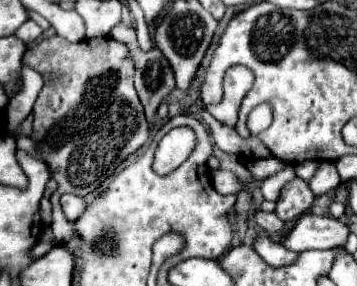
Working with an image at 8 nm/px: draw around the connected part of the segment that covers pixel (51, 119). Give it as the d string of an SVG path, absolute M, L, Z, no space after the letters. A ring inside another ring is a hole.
M61 36L47 38L37 46L29 48L23 60L33 66L37 72L61 72L53 84L43 86L39 98L33 106L33 142L37 150L43 154L45 162L51 168L51 176L59 182L57 192L51 196L53 202L53 222L51 230L55 234L57 244L67 244L77 236L73 222L69 222L59 206L59 196L65 192L73 192L79 196L87 196L97 190L115 170L127 160L133 152L145 146L149 138L149 124L145 120L139 96L133 88L133 62L127 58L127 48L113 38L87 38L83 42L71 44Z

